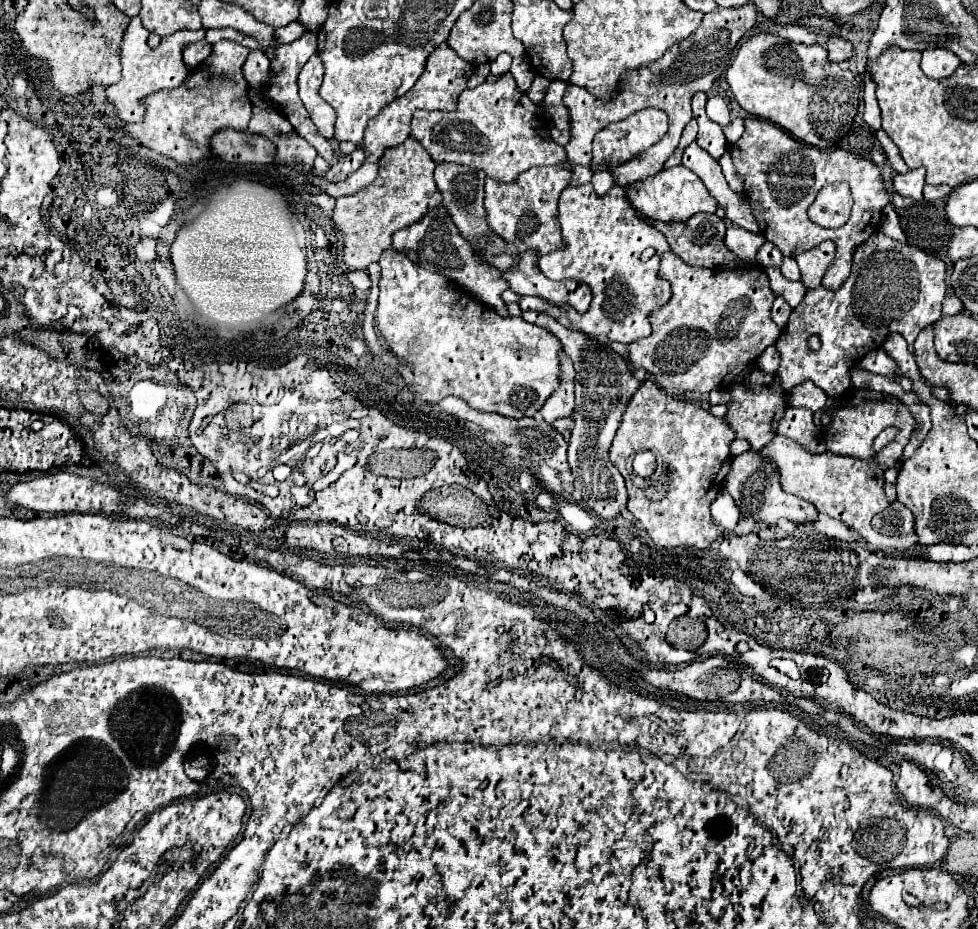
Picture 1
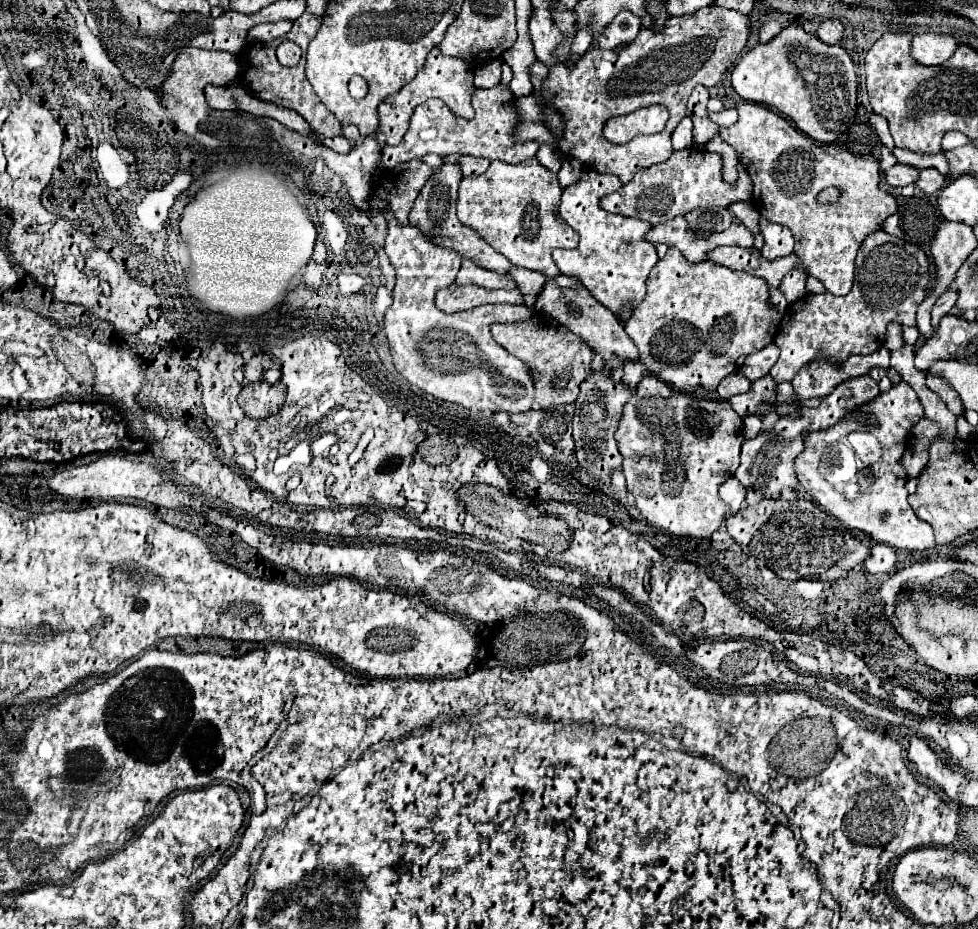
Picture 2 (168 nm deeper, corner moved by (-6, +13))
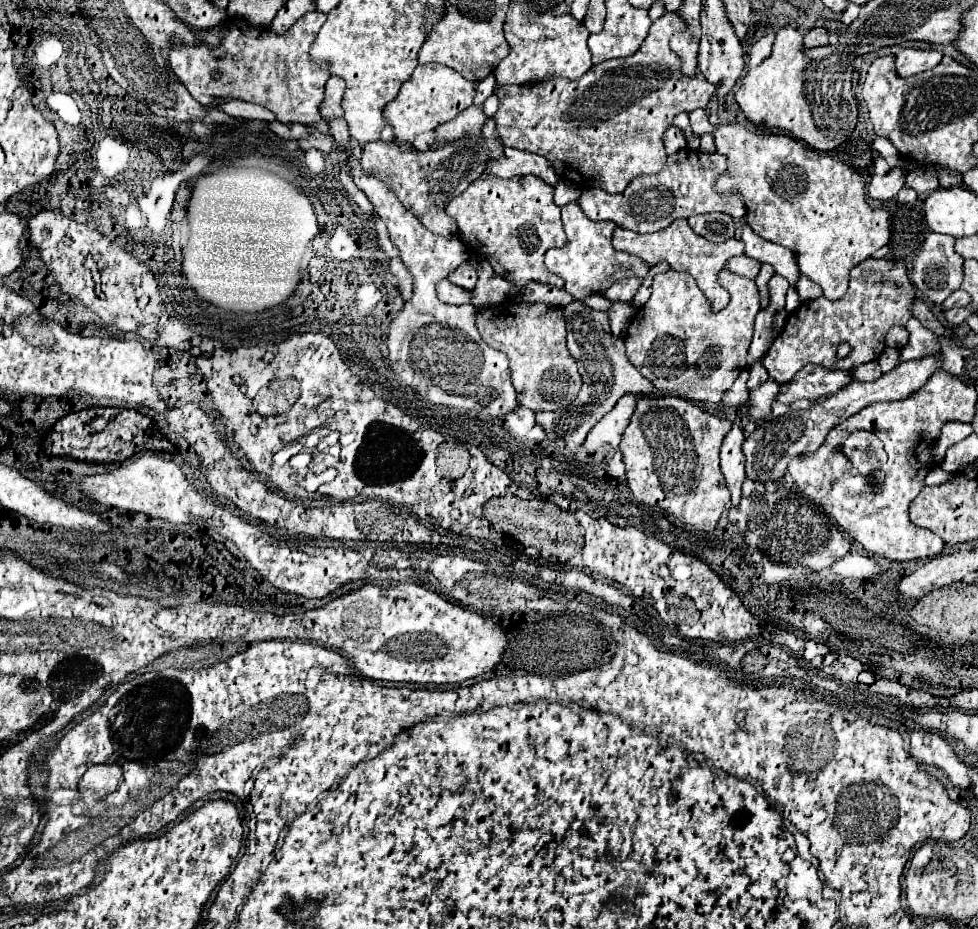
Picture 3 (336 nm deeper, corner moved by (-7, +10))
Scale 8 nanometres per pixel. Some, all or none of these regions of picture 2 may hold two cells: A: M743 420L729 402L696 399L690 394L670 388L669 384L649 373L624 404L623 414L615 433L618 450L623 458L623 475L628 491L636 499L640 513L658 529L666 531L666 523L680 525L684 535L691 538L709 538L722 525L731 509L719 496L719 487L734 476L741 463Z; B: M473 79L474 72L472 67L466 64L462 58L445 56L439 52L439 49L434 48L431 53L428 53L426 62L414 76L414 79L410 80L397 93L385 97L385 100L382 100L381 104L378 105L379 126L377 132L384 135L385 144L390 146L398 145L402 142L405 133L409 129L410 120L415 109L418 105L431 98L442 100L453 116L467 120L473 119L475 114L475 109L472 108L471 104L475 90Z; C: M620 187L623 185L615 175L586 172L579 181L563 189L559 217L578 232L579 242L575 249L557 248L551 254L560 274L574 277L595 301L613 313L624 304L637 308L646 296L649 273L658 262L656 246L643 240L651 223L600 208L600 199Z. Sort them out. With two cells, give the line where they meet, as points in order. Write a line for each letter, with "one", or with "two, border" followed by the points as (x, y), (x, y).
A: one
B: one
C: one

